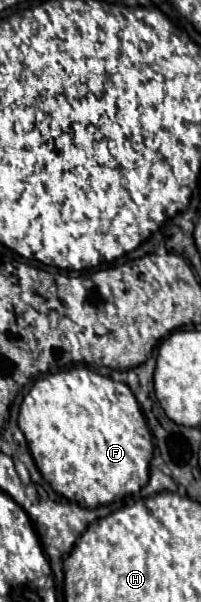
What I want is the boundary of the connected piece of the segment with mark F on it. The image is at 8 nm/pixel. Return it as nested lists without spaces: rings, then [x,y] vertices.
[[[84,366],[45,375],[23,399],[19,427],[45,481],[81,507],[107,505],[148,483],[153,435],[125,383],[115,383]]]

